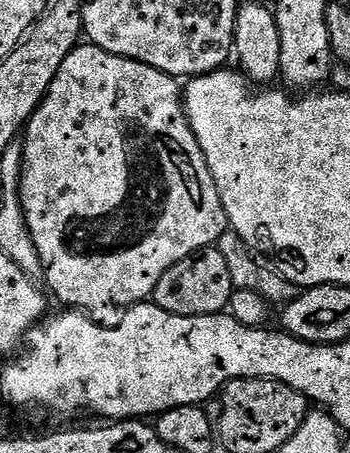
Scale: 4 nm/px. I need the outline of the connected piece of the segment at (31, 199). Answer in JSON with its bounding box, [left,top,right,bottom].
[20,43,229,315]

